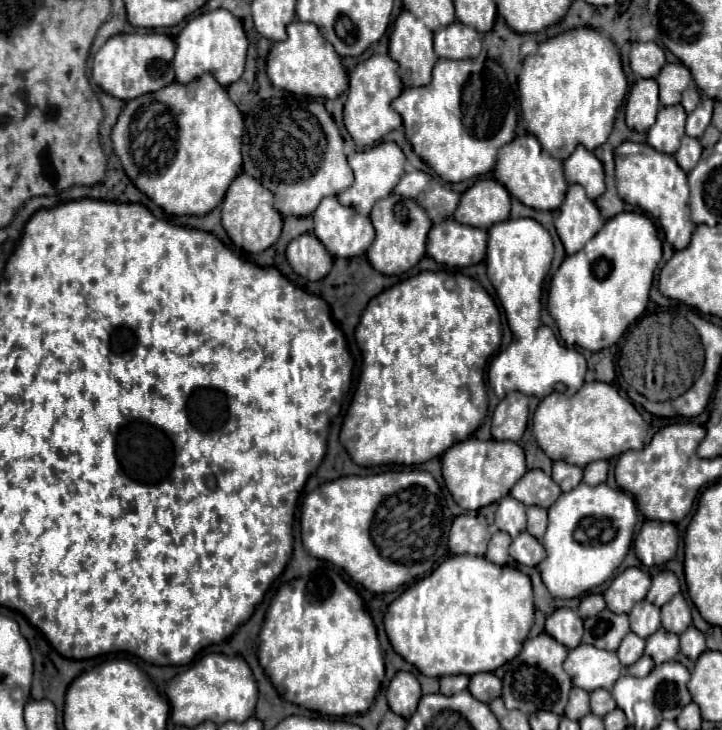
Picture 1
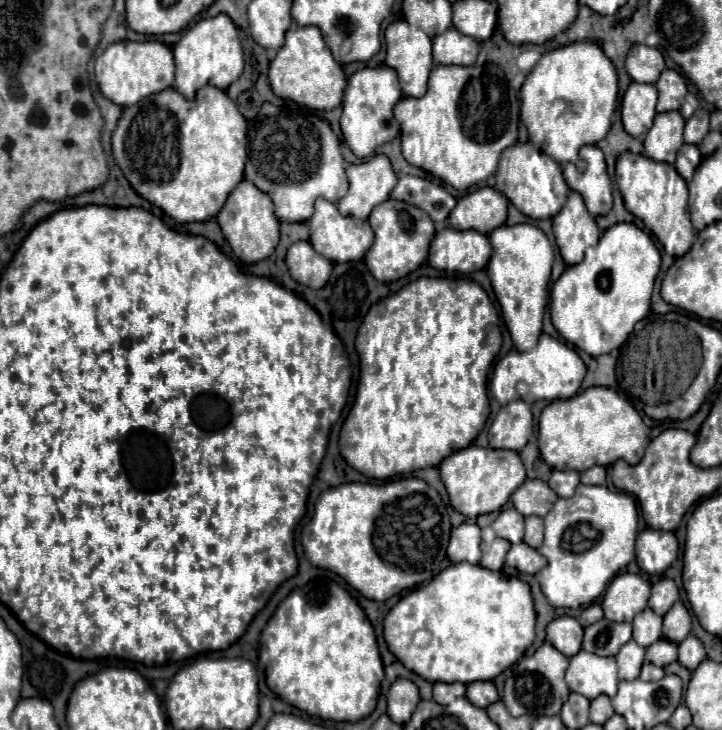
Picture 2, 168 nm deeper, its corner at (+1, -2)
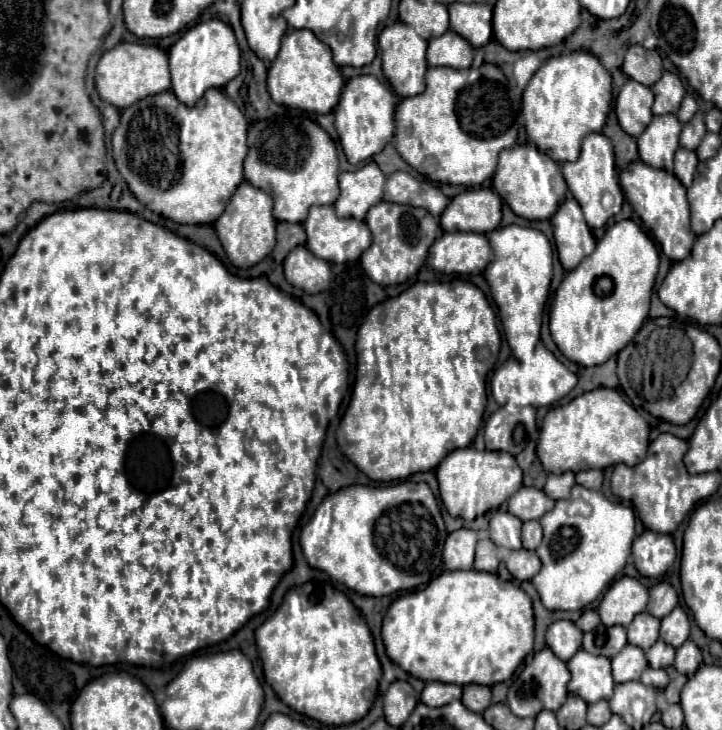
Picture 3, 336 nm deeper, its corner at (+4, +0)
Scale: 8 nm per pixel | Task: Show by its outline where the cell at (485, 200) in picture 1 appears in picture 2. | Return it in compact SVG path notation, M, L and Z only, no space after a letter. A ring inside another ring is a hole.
M484 186L460 198L454 212L450 212L448 222L458 230L476 230L490 234L494 228L506 222L506 208L506 196L490 186Z

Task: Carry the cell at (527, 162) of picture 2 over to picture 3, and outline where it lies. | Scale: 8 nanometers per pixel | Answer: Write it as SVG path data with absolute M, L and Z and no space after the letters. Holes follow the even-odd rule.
M527 144L507 148L499 154L493 188L517 216L527 220L549 220L559 208L559 202L563 202L563 198L567 196L567 184L561 176L559 164Z

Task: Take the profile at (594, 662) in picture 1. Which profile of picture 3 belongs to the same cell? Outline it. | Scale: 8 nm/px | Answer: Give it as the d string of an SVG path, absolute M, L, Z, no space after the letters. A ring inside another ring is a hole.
M579 650L569 662L567 668L571 672L571 680L567 690L579 694L587 704L597 702L599 698L609 700L613 694L613 676L611 676L611 660L587 654L587 650Z

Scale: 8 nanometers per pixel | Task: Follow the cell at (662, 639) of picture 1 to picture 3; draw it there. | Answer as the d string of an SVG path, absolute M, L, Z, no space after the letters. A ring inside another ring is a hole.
M657 640L645 654L647 654L649 666L655 666L655 668L667 668L667 666L673 664L675 648L673 648L673 646L667 646L667 642L663 642L663 640Z

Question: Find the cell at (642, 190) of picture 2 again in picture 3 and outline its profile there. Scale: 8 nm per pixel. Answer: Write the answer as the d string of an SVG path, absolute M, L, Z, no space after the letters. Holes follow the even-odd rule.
M631 162L625 170L619 172L619 186L623 188L625 198L633 206L633 210L639 214L645 226L655 234L663 254L673 262L687 258L695 242L695 234L691 234L689 228L689 206L687 206L685 186L673 174L665 170L655 170L641 162Z

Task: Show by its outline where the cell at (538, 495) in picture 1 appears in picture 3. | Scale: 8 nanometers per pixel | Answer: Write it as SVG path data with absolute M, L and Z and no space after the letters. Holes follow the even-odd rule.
M523 486L507 500L507 506L511 514L527 522L539 520L547 510L551 510L551 506L555 506L555 500L551 500L543 490Z

